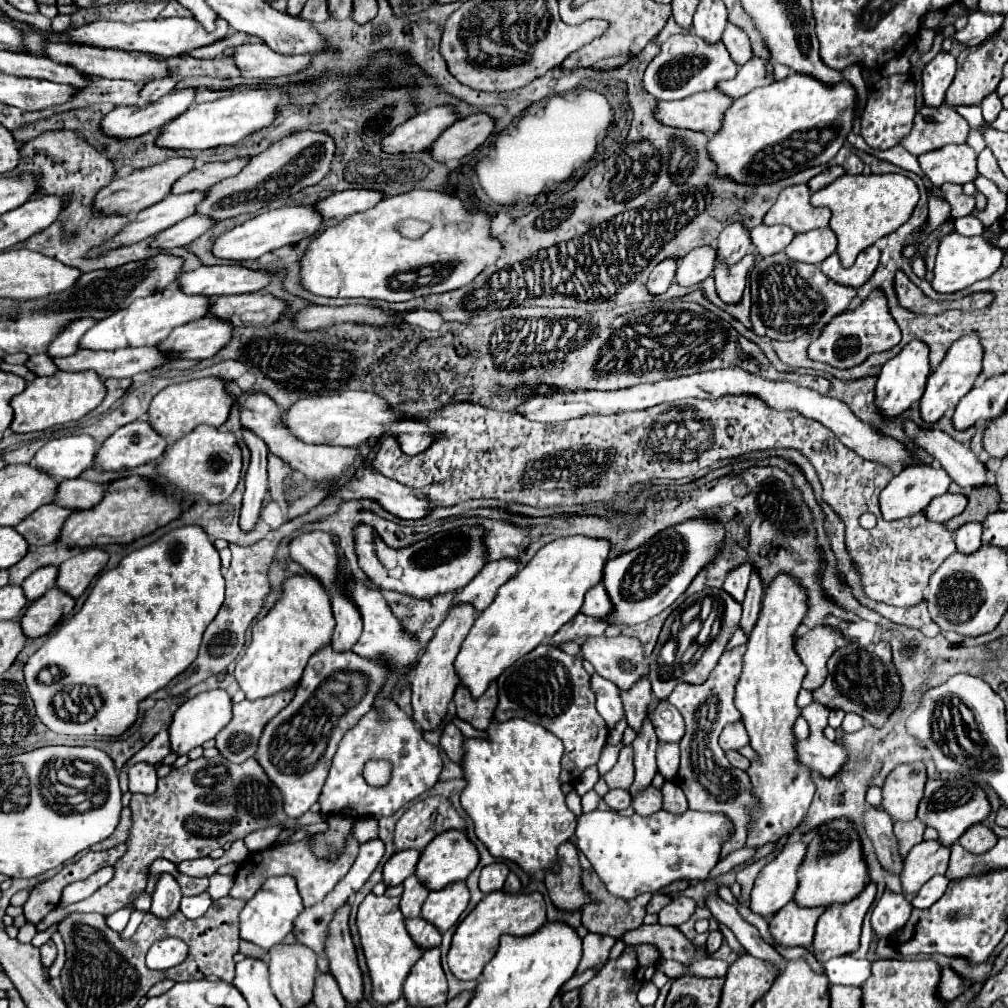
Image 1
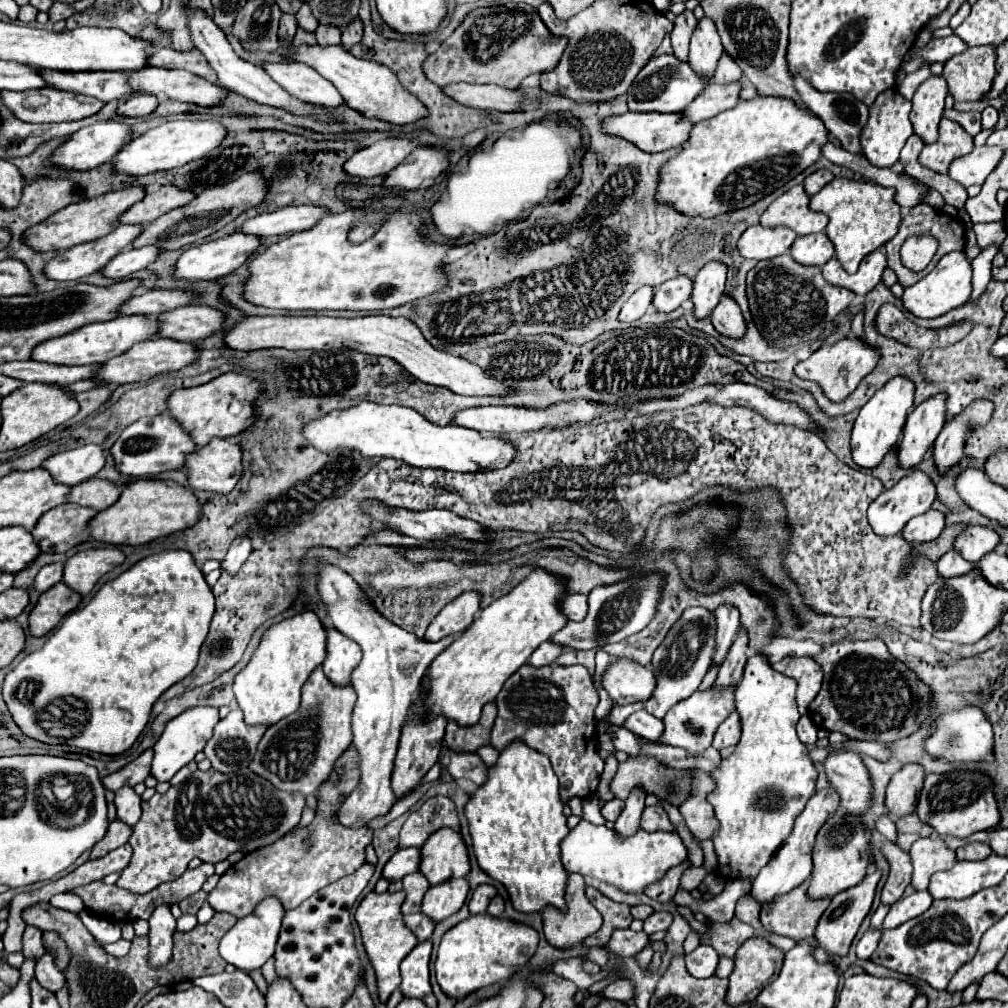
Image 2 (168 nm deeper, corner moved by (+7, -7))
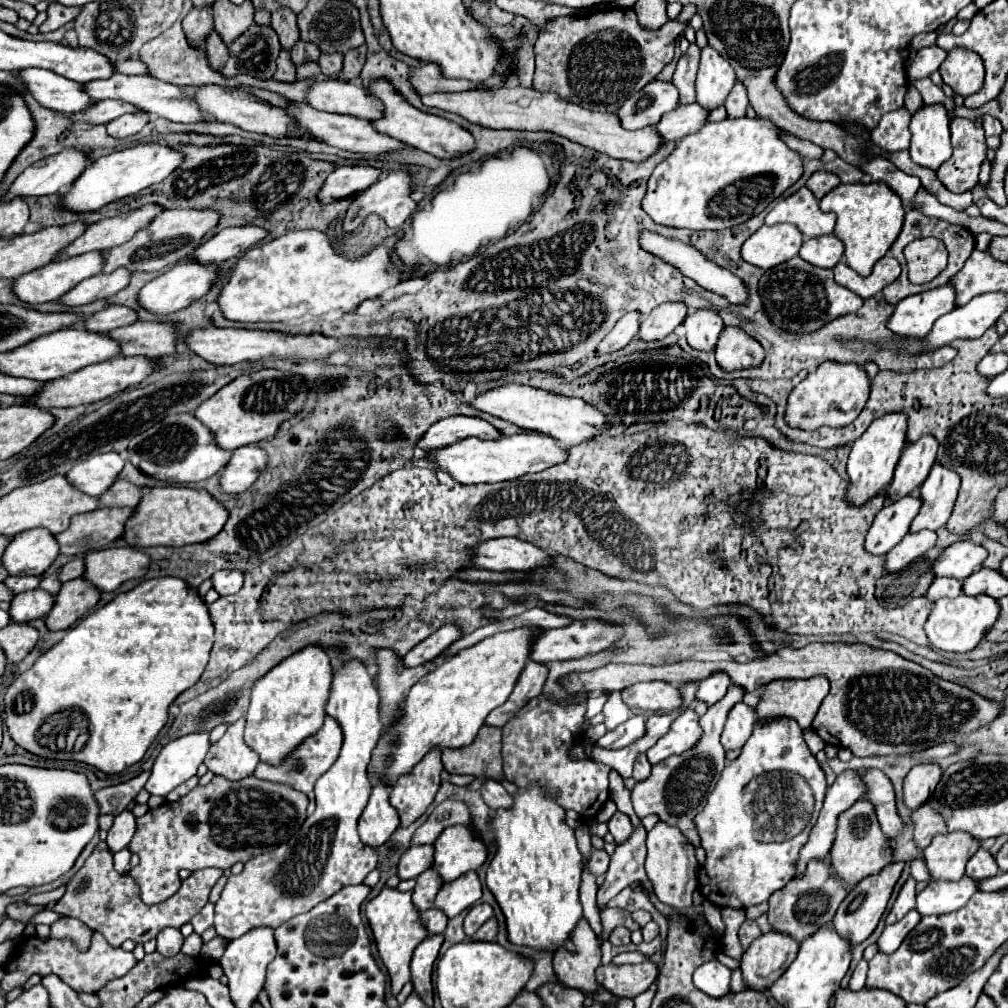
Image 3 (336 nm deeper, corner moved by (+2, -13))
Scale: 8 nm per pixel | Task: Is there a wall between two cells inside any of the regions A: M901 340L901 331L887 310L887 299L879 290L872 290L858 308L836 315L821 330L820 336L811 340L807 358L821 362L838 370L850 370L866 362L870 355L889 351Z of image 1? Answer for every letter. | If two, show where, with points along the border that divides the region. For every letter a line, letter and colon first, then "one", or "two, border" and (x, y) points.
A: one

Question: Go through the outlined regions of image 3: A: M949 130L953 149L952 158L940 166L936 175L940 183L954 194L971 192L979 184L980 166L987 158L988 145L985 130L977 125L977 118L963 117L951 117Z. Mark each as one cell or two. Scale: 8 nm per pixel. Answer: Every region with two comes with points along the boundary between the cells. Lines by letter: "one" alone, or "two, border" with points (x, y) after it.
A: one

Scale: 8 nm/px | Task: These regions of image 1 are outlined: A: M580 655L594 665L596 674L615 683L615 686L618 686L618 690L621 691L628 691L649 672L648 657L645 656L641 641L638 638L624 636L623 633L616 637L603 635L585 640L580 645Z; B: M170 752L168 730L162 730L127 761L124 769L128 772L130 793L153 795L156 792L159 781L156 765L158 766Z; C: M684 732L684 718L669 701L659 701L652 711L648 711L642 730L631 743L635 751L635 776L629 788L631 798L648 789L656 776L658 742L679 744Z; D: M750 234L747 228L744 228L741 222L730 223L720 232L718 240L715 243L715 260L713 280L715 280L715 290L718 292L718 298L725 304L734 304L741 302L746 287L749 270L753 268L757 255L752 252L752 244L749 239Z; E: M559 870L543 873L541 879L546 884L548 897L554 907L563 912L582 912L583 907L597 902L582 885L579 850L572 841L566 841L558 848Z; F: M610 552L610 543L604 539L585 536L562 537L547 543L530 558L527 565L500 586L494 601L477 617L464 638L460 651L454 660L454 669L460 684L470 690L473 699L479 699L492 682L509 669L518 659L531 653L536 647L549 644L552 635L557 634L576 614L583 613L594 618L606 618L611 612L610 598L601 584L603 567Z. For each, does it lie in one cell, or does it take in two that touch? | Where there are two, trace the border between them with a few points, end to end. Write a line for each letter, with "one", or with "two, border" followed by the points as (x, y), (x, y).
A: one
B: two, border (155, 766), (136, 762), (126, 769)
C: two, border (646, 717), (649, 719), (658, 741)
D: two, border (752, 252), (747, 253), (731, 266), (718, 264)
E: one
F: two, border (600, 583), (592, 586), (584, 594), (583, 602), (578, 609), (579, 611)

